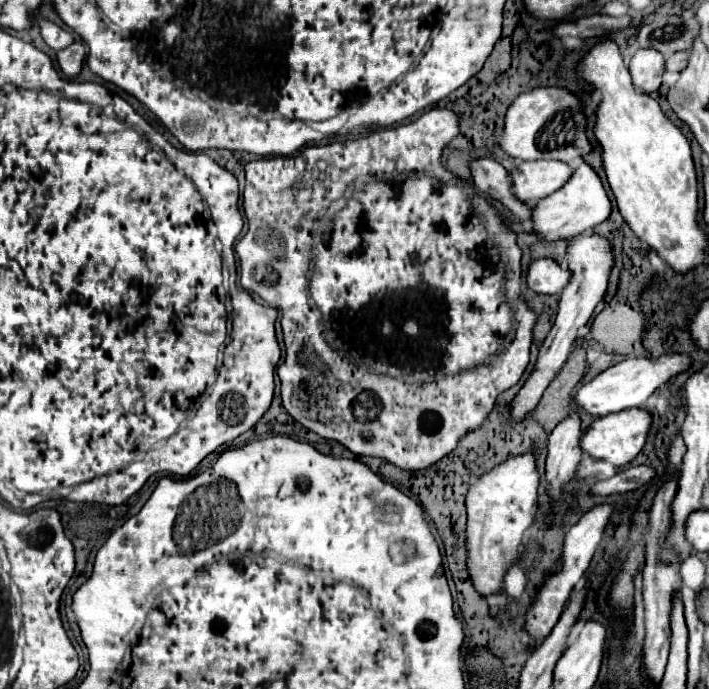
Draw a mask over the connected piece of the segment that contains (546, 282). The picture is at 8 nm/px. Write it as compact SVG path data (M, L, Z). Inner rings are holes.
M551 258L533 260L527 268L527 286L539 294L561 294L569 282L569 272Z

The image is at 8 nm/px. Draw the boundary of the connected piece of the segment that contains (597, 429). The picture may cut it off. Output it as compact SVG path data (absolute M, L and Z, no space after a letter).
M631 408L631 410L621 410L615 414L607 414L601 418L595 418L587 432L579 440L579 448L583 454L589 454L595 460L603 460L613 464L615 468L623 468L629 464L643 448L647 432L651 426L651 414L641 408Z

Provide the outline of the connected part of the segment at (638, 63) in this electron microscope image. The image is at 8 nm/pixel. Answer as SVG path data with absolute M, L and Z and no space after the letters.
M641 48L631 58L629 72L631 72L631 78L633 78L633 86L643 90L645 94L651 94L661 86L663 56L659 52Z

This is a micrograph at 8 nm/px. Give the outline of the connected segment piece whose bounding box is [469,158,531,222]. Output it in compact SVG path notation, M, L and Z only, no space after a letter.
M473 158L469 162L469 170L473 176L473 184L487 196L499 200L503 206L507 206L513 214L517 214L523 222L529 222L529 212L531 208L521 204L509 184L509 174L507 170L495 162L493 158Z

